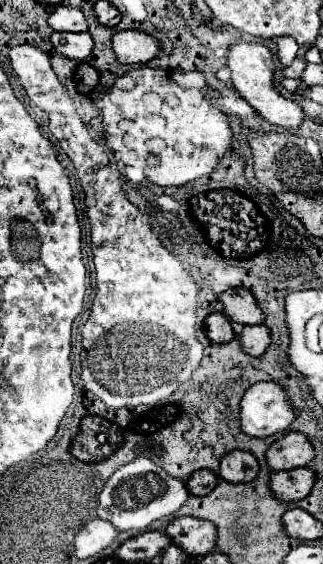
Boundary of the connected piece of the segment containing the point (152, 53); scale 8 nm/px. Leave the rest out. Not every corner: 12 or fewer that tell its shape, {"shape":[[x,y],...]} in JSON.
{"shape":[[120,30],[112,48],[120,64],[146,64],[160,42],[140,30]]}

